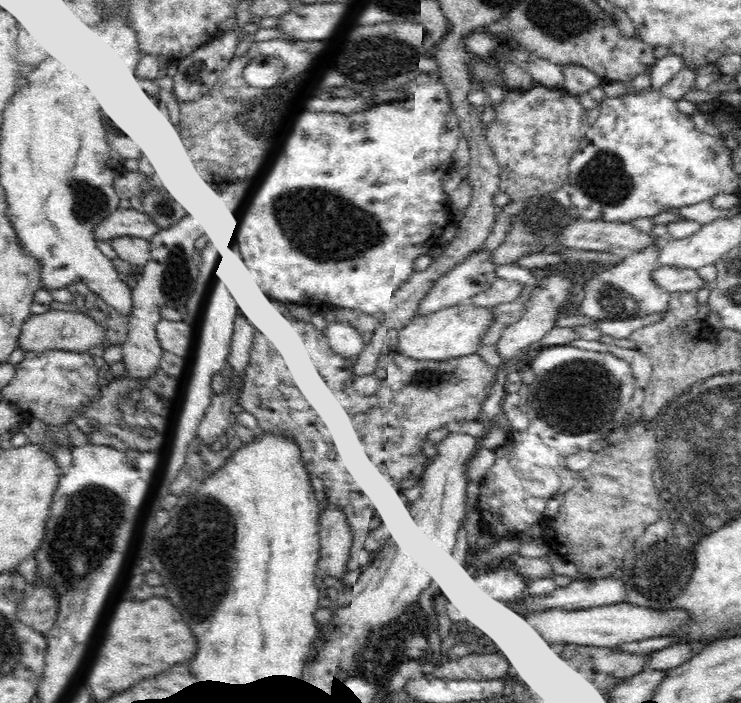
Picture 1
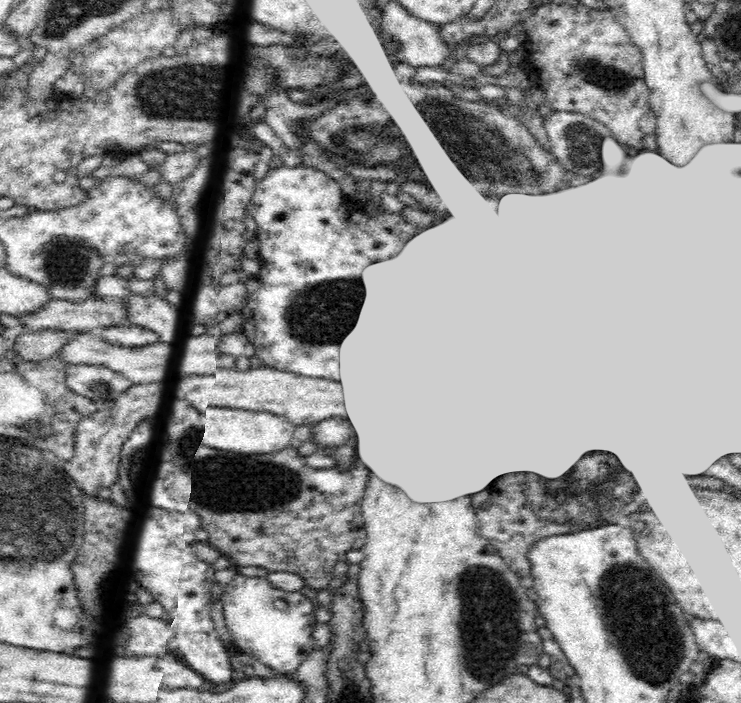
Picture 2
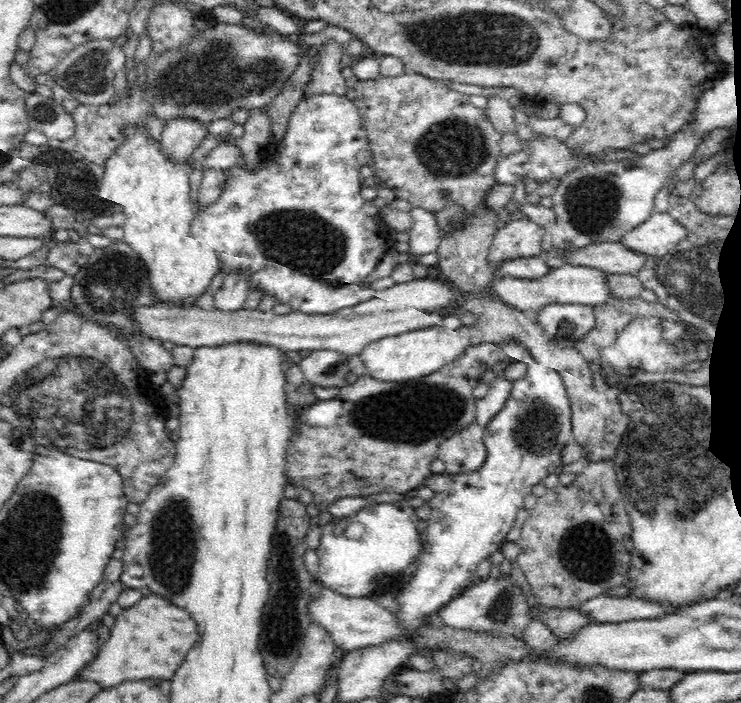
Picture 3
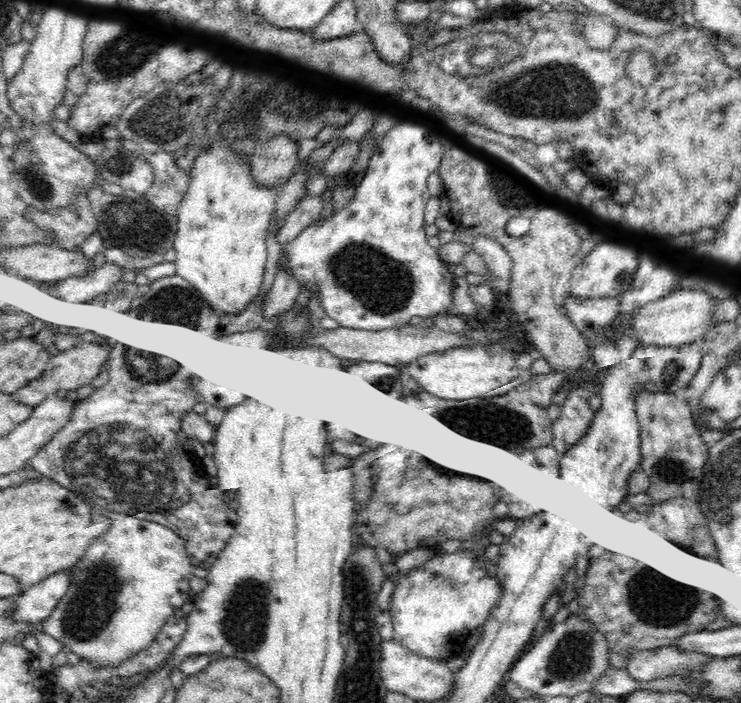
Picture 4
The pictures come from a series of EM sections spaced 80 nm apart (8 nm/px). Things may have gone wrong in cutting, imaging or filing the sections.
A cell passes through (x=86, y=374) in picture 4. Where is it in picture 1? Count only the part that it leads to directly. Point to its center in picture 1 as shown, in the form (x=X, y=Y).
(x=57, y=330)

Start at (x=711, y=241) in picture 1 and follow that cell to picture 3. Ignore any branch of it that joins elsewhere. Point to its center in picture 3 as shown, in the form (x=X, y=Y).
(x=658, y=237)

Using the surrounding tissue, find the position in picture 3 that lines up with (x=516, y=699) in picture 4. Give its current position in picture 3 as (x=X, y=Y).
(x=449, y=643)

